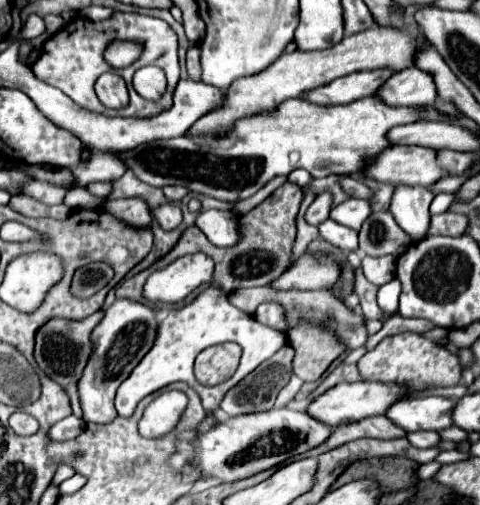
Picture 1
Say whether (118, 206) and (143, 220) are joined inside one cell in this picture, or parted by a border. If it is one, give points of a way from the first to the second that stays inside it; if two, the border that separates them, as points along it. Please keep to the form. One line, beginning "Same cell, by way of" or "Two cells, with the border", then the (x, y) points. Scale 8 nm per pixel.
Same cell, by way of (133, 219)

